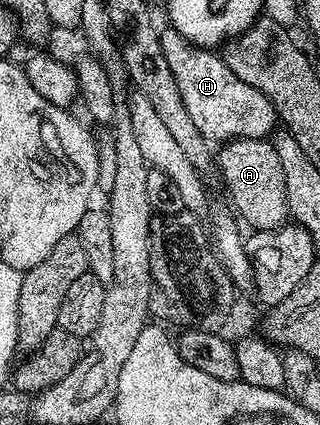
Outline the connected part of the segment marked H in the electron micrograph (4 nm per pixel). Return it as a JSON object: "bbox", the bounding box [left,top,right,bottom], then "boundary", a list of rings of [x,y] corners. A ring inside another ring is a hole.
{"bbox":[160,28,279,140],"boundary":[[[172,28],[160,31],[164,59],[167,60],[179,93],[187,106],[188,115],[195,122],[205,139],[228,140],[231,138],[265,138],[278,129],[279,119],[271,100],[243,84],[231,68],[227,68],[224,57],[209,48],[192,46],[181,33]]]}

